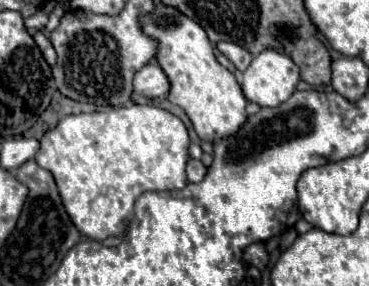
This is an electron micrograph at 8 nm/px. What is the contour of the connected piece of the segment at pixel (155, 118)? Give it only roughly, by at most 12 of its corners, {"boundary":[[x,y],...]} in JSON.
{"boundary":[[153,105],[63,117],[35,161],[79,233],[185,187],[189,133]]}

